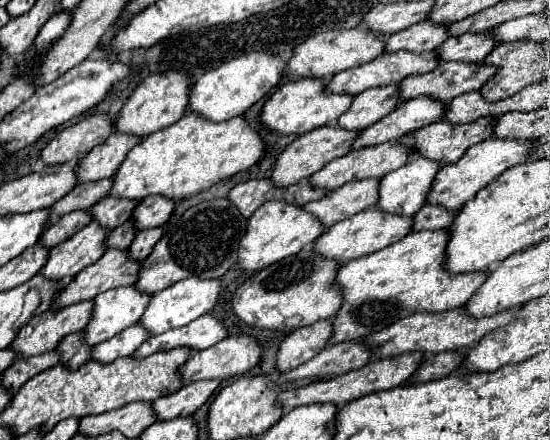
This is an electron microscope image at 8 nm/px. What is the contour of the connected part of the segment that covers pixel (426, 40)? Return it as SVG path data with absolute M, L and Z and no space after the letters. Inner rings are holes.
M425 19L421 23L415 23L387 37L387 53L395 53L401 49L407 49L413 53L423 53L431 49L435 51L445 39L449 39L447 25L435 25Z

